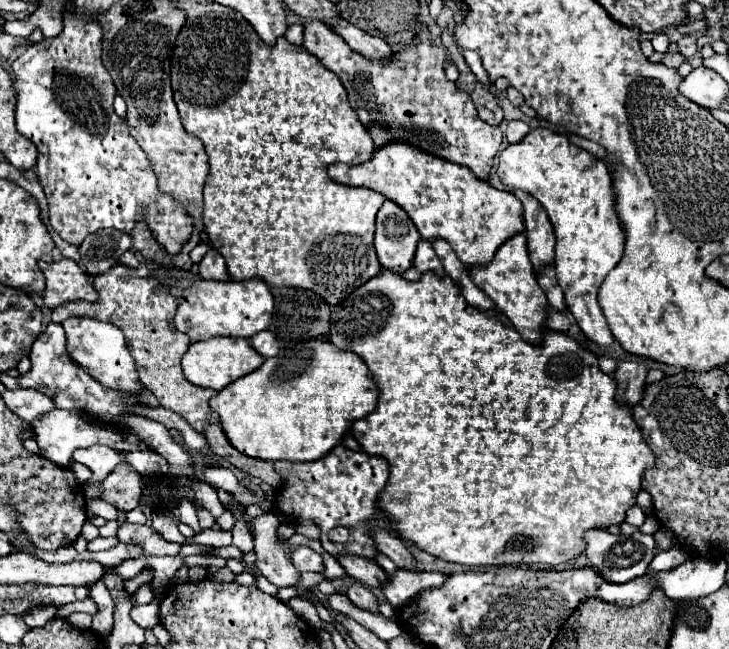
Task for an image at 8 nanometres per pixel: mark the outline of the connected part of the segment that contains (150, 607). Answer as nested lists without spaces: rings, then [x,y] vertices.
[[[154,598],[150,604],[136,604],[130,616],[140,628],[152,628],[154,624],[158,624],[158,598]]]

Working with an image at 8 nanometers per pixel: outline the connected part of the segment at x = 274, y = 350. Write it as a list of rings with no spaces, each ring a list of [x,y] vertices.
[[[264,330],[264,332],[258,332],[254,334],[254,338],[250,338],[250,344],[254,346],[254,350],[264,356],[264,358],[270,358],[270,356],[276,356],[280,352],[280,344],[278,340],[274,338],[274,334],[270,330]]]

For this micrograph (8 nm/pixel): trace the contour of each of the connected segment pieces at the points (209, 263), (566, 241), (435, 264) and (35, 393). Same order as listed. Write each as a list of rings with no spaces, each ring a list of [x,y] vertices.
[[[212,246],[198,264],[198,268],[200,268],[200,276],[206,280],[230,280],[222,254],[218,254],[218,250],[214,250]]]
[[[534,128],[520,142],[508,144],[500,152],[500,162],[498,162],[496,174],[500,176],[500,180],[510,190],[520,188],[520,190],[530,192],[546,208],[548,218],[554,226],[554,234],[556,234],[556,278],[558,278],[560,288],[564,290],[566,304],[568,304],[572,316],[576,318],[578,326],[582,328],[582,332],[588,338],[592,338],[594,342],[598,342],[604,348],[610,346],[612,344],[612,332],[606,324],[606,318],[604,318],[600,306],[598,306],[596,294],[598,294],[598,288],[600,288],[602,280],[606,278],[606,274],[612,268],[616,268],[616,264],[622,258],[624,232],[622,232],[620,222],[618,222],[616,212],[614,212],[612,178],[610,178],[606,164],[600,162],[590,152],[574,146],[564,134],[558,134],[550,128]]]
[[[418,242],[418,250],[414,256],[414,268],[418,272],[436,272],[438,276],[444,276],[444,268],[440,258],[436,256],[436,252],[432,250],[430,242]]]
[[[20,388],[20,390],[6,390],[2,392],[2,398],[6,406],[22,418],[26,424],[32,424],[34,418],[40,418],[42,414],[54,410],[54,400],[50,400],[46,394],[40,390],[30,390],[30,388]]]

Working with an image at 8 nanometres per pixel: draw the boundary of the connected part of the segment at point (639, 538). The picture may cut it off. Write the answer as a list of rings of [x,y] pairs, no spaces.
[[[588,530],[586,536],[586,556],[588,556],[588,564],[592,568],[596,568],[596,572],[600,572],[606,580],[610,582],[630,582],[638,576],[642,576],[648,570],[650,560],[654,558],[654,538],[642,532],[634,532],[630,536],[624,534],[610,534],[608,530]]]

